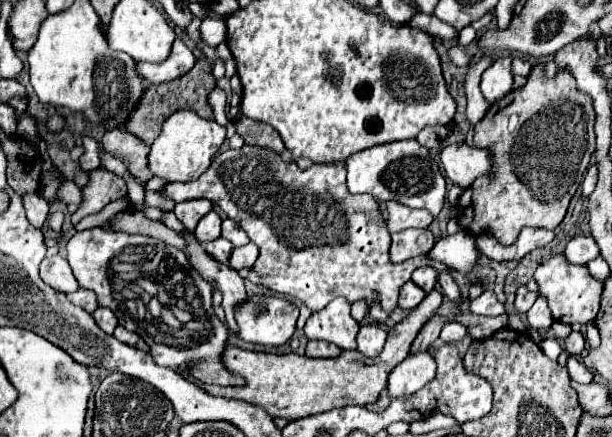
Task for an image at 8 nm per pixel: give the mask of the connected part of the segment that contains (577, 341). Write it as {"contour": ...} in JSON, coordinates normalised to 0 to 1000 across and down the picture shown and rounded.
{"contour":[[[933,762],[926,776],[923,776],[923,803],[930,812],[946,812],[953,803],[953,789],[956,789],[956,776],[949,762]]]}

